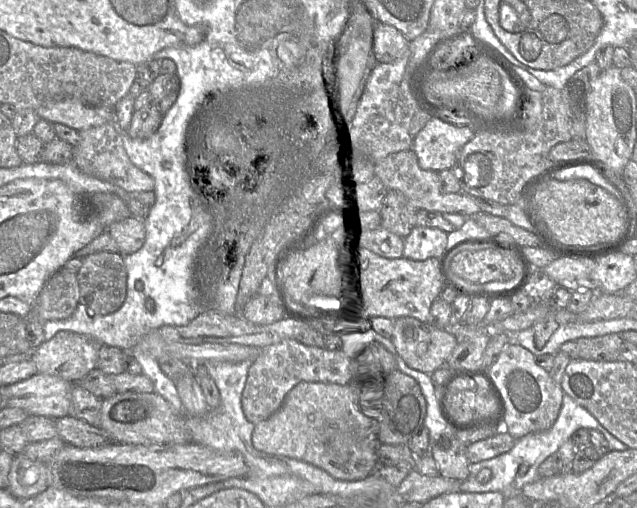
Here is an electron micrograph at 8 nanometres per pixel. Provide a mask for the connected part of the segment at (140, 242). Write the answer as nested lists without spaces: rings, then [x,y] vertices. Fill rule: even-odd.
[[[134,216],[113,223],[107,231],[123,256],[135,253],[144,245],[146,237],[144,221]]]

